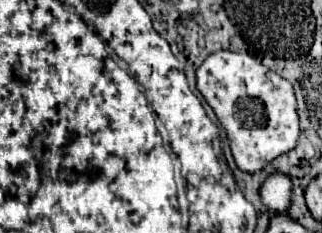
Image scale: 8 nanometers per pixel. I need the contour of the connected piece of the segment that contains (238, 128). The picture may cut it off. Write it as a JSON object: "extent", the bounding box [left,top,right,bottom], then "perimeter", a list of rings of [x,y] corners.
{"extent":[197,51,299,173],"perimeter":[[[217,51],[197,69],[197,89],[223,125],[233,159],[245,173],[263,171],[275,157],[295,149],[299,115],[293,85],[247,53]]]}

